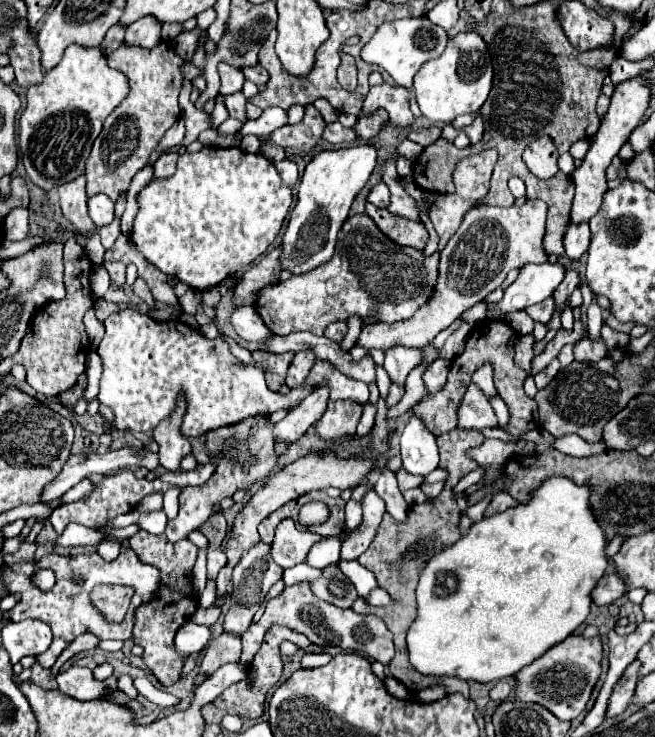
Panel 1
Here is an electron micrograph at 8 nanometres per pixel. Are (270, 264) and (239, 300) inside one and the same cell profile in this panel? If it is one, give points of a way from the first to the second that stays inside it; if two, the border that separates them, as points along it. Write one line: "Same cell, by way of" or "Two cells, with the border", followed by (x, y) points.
Same cell, by way of (256, 285)

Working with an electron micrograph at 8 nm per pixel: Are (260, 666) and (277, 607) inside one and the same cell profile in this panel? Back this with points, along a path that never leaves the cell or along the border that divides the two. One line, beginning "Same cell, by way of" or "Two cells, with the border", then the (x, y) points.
Two cells, with the border (247, 665), (250, 665), (250, 662), (254, 659), (256, 652), (258, 652), (262, 645), (266, 632), (271, 627), (278, 625), (298, 631), (309, 640)

